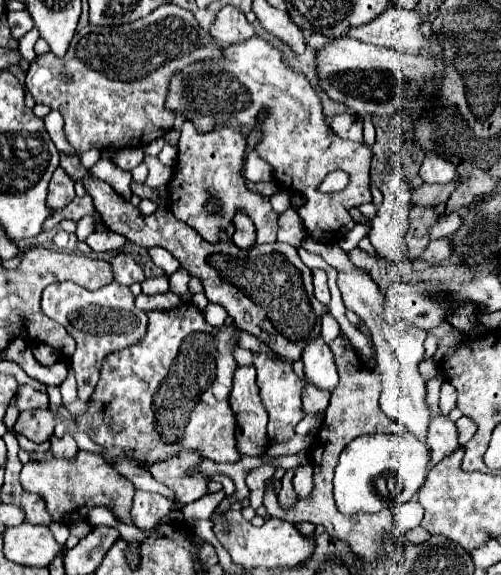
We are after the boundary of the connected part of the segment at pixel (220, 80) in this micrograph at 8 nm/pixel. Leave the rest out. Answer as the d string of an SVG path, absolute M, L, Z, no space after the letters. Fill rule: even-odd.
M261 37L247 39L225 49L227 61L199 61L183 71L179 71L169 85L167 107L181 111L183 117L197 123L199 131L207 131L213 125L239 125L245 131L251 131L257 123L257 113L265 107L267 117L261 125L263 141L257 145L259 155L273 167L277 181L307 197L307 205L299 209L299 217L307 233L315 239L341 239L351 231L353 219L349 215L351 207L371 201L369 191L369 167L373 153L365 143L345 141L337 137L325 123L321 101L311 87L305 73L291 69L283 63L283 53ZM281 79L283 91L269 85L269 81ZM343 169L349 173L351 183L339 193L319 193L317 185L325 179L327 173Z

